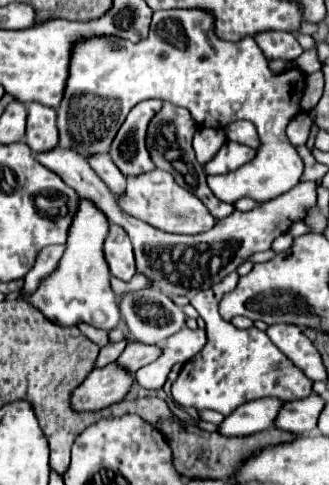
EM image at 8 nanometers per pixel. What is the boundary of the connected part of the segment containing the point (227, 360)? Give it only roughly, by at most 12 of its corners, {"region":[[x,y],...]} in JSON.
{"region":[[232,272],[190,304],[208,342],[172,384],[180,406],[228,416],[244,402],[306,398],[312,380],[219,302]]}

